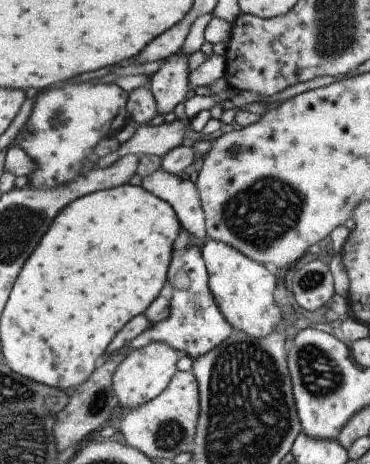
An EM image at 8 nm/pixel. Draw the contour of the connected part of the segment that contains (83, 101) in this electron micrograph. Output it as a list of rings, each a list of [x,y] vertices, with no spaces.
[[[90,80],[79,84],[78,82],[55,83],[55,85],[50,85],[43,92],[40,92],[36,96],[36,102],[34,102],[20,134],[16,136],[16,145],[26,152],[26,156],[36,166],[32,170],[32,174],[27,176],[29,188],[51,188],[74,179],[78,173],[85,170],[82,166],[82,160],[92,153],[98,140],[113,134],[131,120],[125,107],[126,98],[127,92],[118,88],[116,84],[101,84]]]

